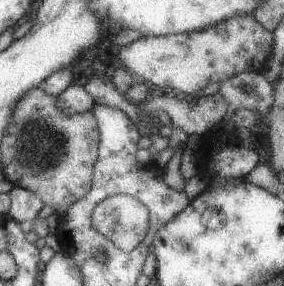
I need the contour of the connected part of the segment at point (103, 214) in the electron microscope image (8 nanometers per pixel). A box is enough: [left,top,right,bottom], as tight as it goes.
[94,196,150,252]

